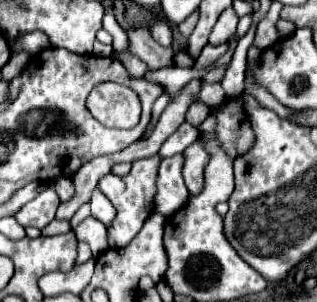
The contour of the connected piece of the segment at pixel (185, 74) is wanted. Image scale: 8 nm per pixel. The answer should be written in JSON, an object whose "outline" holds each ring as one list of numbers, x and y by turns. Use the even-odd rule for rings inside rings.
{"outline":[[165,67,165,69,157,69,157,71,147,71,145,73,145,79,153,81,153,83,159,83,163,85,163,95,155,101,153,105,153,113,151,113,151,121,147,130,143,136,143,139,146,139,152,133,161,113,165,111,165,107,171,103,171,99,181,91,183,85,187,85,191,79,201,79,211,67,203,69,203,71,195,71,195,69,181,69,181,67]]}

